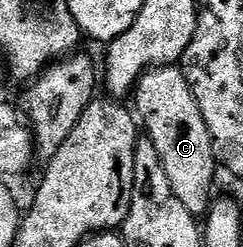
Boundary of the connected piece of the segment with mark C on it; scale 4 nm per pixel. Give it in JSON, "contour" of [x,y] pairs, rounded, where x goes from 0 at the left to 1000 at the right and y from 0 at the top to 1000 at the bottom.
{"contour":[[[733,267],[621,275],[568,320],[568,352],[543,377],[547,405],[597,547],[658,619],[658,656],[675,656],[675,704],[691,704],[724,802],[741,802],[774,866],[844,879],[864,854],[864,773],[881,761],[881,709],[905,696],[905,668],[881,632],[840,462],[823,462],[823,429],[807,429],[807,397],[774,348],[774,316],[757,316]]]}

